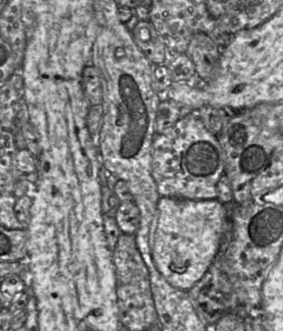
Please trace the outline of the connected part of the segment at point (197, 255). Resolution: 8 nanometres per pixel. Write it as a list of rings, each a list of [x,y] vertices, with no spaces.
[[[161,196],[159,219],[152,246],[152,258],[160,274],[173,287],[188,291],[211,266],[228,226],[229,207],[219,201],[175,199]]]

